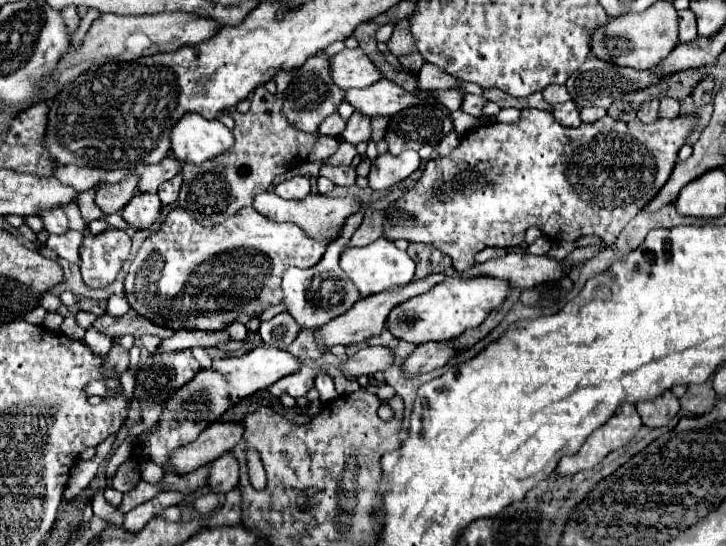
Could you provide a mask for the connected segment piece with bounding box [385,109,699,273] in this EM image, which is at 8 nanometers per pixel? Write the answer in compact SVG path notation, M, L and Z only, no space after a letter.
M523 109L521 111L521 117L519 121L515 123L491 123L491 125L483 125L483 127L477 127L475 131L467 133L461 143L457 145L457 149L447 155L447 157L437 157L437 159L431 159L427 161L425 169L423 169L423 175L421 179L417 181L415 189L411 189L399 203L395 203L397 207L389 207L385 213L387 213L387 225L385 225L385 237L389 237L391 241L395 239L407 239L411 243L429 243L433 245L435 249L439 249L441 253L449 255L453 259L453 267L455 271L463 273L467 269L473 267L475 263L475 253L479 253L481 249L485 247L515 247L515 245L521 245L523 239L525 239L525 231L529 227L537 227L545 237L551 237L555 241L577 241L579 237L587 237L587 235L597 235L603 239L605 245L611 245L621 229L637 215L637 211L641 211L655 195L657 191L667 183L671 171L673 171L673 165L677 161L677 151L685 145L687 137L691 135L691 131L695 129L695 125L699 123L699 115L697 113L689 113L689 115L679 115L675 119L657 119L653 123L643 123L639 119L633 119L629 123L623 123L623 121L617 121L617 119L611 119L609 115L605 115L601 121L595 121L593 125L579 125L577 129L569 129L569 127L563 127L559 125L551 113L547 111L539 111L539 109Z

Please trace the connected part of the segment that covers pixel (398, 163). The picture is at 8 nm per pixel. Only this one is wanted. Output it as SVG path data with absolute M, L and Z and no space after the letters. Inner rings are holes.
M405 151L401 155L391 155L391 153L383 153L377 155L377 159L371 165L371 171L367 175L369 187L371 189L389 189L395 183L407 179L411 173L415 173L419 169L419 155L417 151Z

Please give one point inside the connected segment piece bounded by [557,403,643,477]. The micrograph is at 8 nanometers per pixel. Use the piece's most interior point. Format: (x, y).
(623, 426)

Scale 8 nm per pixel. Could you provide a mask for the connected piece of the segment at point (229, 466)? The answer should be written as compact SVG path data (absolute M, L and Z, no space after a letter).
M225 453L213 461L213 471L209 477L209 487L215 493L227 493L239 483L239 465L233 453Z

